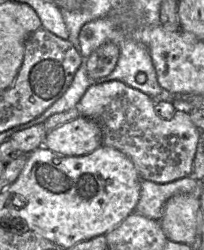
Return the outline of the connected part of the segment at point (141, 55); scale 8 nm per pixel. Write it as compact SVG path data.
M134 39L119 43L120 55L111 74L96 83L120 81L131 88L141 91L152 99L162 95L164 89L157 81L155 67L148 48Z

